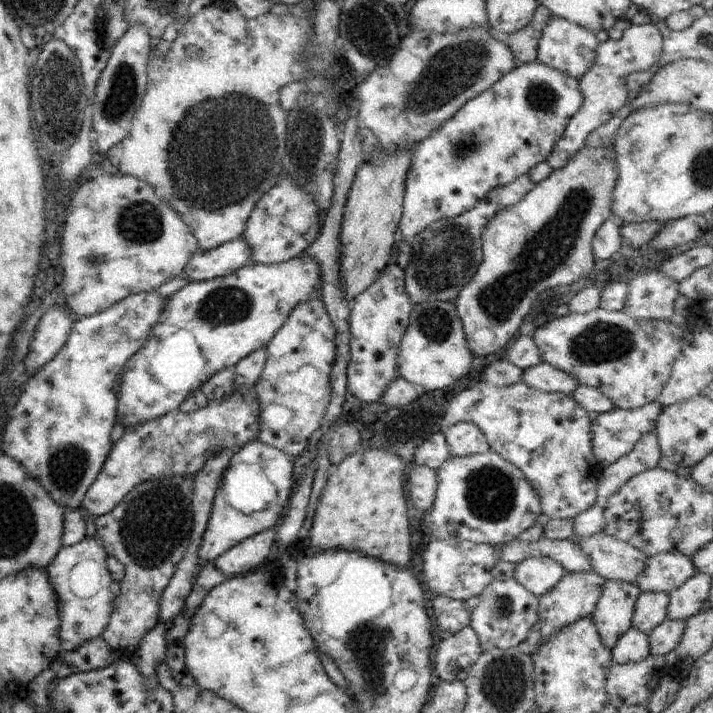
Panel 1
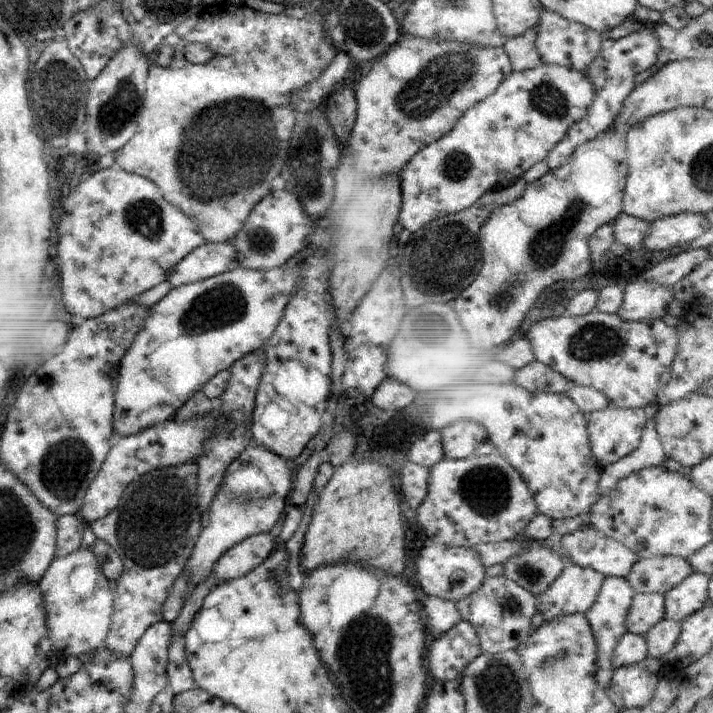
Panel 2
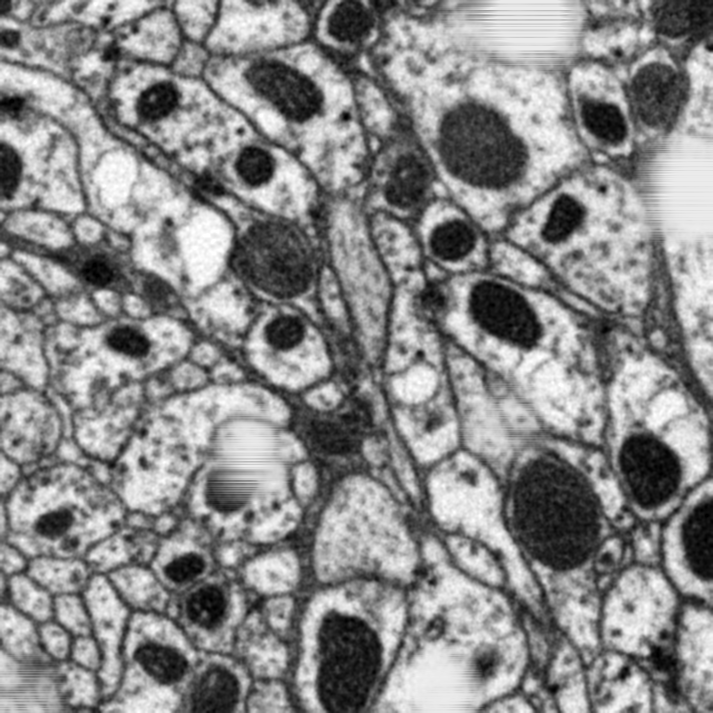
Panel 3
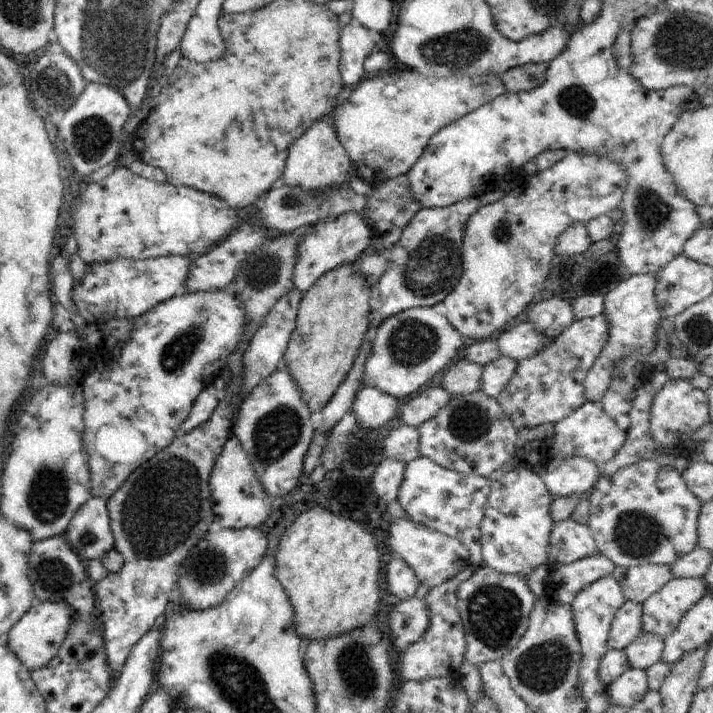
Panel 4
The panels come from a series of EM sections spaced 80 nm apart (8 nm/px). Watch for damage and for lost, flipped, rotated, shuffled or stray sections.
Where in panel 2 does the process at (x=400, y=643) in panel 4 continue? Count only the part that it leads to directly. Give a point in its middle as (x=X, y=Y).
(x=442, y=615)

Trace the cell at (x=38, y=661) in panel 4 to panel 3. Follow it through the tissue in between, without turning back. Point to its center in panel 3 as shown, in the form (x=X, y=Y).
(x=638, y=618)

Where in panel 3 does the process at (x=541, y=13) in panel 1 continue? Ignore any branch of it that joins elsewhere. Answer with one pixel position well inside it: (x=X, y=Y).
(x=189, y=62)

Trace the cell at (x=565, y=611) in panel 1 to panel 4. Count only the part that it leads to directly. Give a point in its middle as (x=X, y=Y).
(x=568, y=580)

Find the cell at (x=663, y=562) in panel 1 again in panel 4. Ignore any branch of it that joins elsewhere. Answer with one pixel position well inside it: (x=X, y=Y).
(x=640, y=583)

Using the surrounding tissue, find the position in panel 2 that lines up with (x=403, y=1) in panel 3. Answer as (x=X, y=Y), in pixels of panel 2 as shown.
(x=309, y=1)

